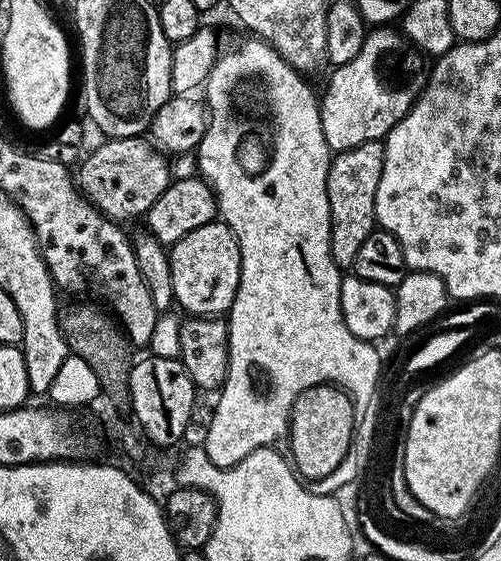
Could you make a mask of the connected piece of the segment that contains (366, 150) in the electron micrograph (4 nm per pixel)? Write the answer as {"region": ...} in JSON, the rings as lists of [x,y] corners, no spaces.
{"region":[[[366,139],[353,149],[334,152],[329,165],[327,192],[329,193],[329,221],[331,222],[331,256],[340,269],[354,268],[357,253],[369,233],[377,230],[375,206],[377,181],[385,169],[385,149],[377,139]]]}

